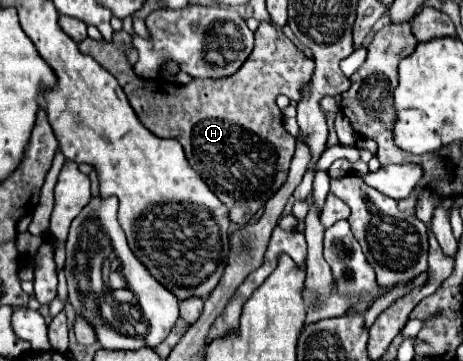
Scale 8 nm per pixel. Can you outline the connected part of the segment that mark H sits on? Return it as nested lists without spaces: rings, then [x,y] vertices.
[[[260,22],[258,30],[254,32],[254,50],[248,56],[248,60],[242,64],[238,72],[232,76],[226,76],[224,80],[192,80],[190,84],[182,86],[176,82],[168,82],[162,78],[144,80],[136,76],[134,68],[128,62],[126,48],[132,48],[132,38],[124,30],[114,32],[112,40],[92,40],[86,38],[80,42],[80,50],[88,56],[94,56],[94,60],[104,66],[108,72],[116,76],[122,90],[128,96],[130,106],[134,108],[140,122],[158,136],[174,136],[190,162],[190,166],[200,174],[200,178],[208,184],[208,188],[224,202],[224,206],[230,210],[230,220],[244,226],[246,220],[250,220],[258,208],[262,208],[286,180],[290,160],[294,156],[294,144],[296,138],[290,136],[284,130],[280,108],[276,106],[276,96],[286,94],[288,98],[298,98],[302,86],[310,80],[314,72],[314,60],[308,58],[304,52],[300,52],[282,30],[276,30],[270,22]]]

